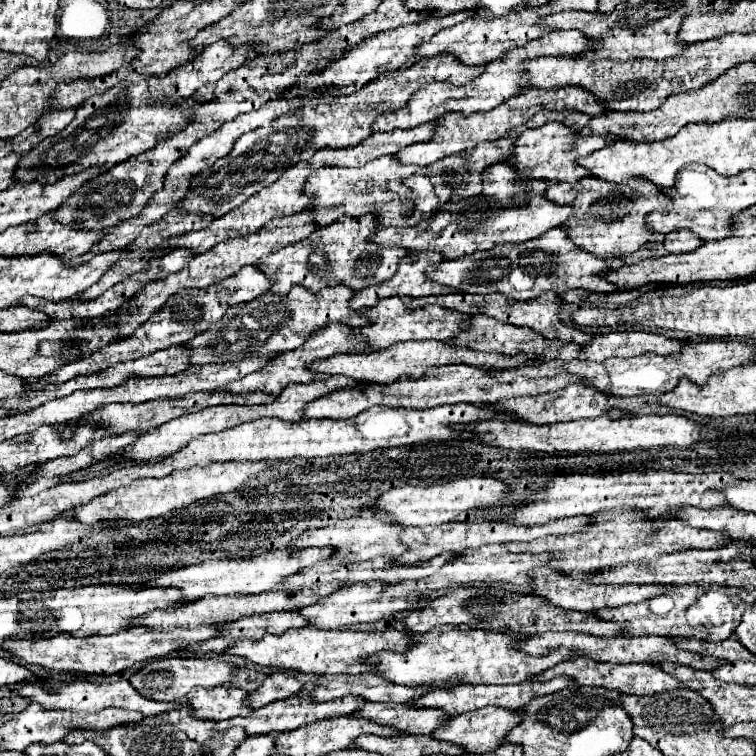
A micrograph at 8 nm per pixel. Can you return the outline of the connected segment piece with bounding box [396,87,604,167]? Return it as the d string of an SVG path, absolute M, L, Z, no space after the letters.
M562 87L562 89L552 89L552 91L542 91L542 89L524 89L524 93L512 97L512 101L506 101L502 105L498 105L496 109L490 109L486 113L474 113L470 117L462 117L458 113L448 113L442 115L440 119L434 121L434 135L430 141L426 143L414 143L406 149L402 149L400 153L396 153L396 157L404 163L404 165L432 165L448 155L458 155L462 151L468 151L472 147L476 147L482 141L496 141L506 137L512 129L520 127L522 123L526 123L536 111L542 109L550 109L550 111L564 111L564 109L572 109L572 111L580 111L580 113L588 113L588 115L600 115L604 113L604 105L592 97L592 93L588 93L586 89L580 87Z

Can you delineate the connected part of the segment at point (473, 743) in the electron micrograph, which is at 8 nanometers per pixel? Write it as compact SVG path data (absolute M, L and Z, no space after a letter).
M488 707L450 717L436 733L432 733L432 737L460 745L466 753L490 753L502 745L506 733L518 723L520 715L516 711Z

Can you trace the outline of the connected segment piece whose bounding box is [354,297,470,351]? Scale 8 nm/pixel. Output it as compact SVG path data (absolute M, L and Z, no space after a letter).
M388 297L382 299L378 305L370 307L370 309L362 309L360 315L368 317L370 325L354 329L358 337L364 337L364 341L372 347L372 349L386 349L394 343L400 341L450 341L450 337L454 337L454 333L460 329L462 321L468 321L470 317L456 313L456 311L448 311L440 305L428 305L422 309L408 309L406 301L400 297Z

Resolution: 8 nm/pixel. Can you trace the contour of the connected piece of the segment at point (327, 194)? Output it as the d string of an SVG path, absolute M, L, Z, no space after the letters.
M394 155L380 157L358 169L344 169L344 167L316 169L316 173L308 177L308 185L304 185L304 193L312 197L312 205L308 207L314 213L312 223L318 227L324 227L343 215L358 219L370 213L376 217L376 223L382 227L410 227L416 223L416 219L430 217L428 213L418 213L418 217L416 215L406 217L404 203L398 199L398 193L396 193L400 171L402 171L402 163Z

